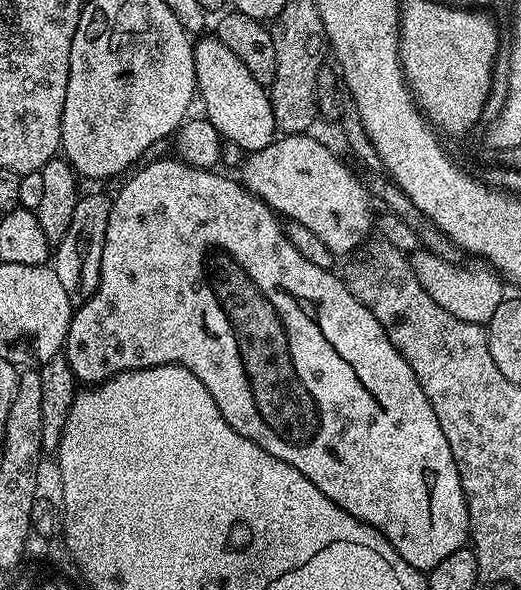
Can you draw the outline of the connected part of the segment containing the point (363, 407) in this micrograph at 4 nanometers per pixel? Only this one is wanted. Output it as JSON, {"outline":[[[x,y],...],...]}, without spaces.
{"outline":[[[178,159],[151,161],[148,165],[142,165],[126,178],[128,181],[120,187],[119,194],[114,194],[105,227],[105,247],[101,251],[99,285],[72,315],[65,354],[76,382],[94,387],[116,373],[124,373],[126,369],[144,369],[154,365],[185,367],[193,371],[201,383],[205,383],[209,395],[213,395],[213,403],[217,403],[221,415],[225,415],[225,423],[229,423],[233,431],[245,435],[245,439],[257,443],[257,447],[269,455],[277,455],[277,459],[289,463],[289,467],[297,467],[297,471],[301,471],[301,475],[305,475],[313,487],[329,495],[337,507],[372,525],[393,546],[397,555],[401,555],[401,559],[405,559],[405,563],[414,569],[430,571],[441,563],[441,559],[464,548],[469,541],[471,520],[467,496],[461,487],[461,475],[457,471],[453,451],[449,451],[449,439],[445,439],[445,431],[441,431],[441,423],[437,423],[437,415],[425,391],[421,391],[421,383],[417,383],[413,367],[409,367],[397,347],[393,347],[389,335],[385,335],[381,323],[377,323],[369,307],[352,295],[342,276],[335,274],[334,277],[329,270],[310,261],[287,238],[283,230],[284,222],[275,210],[250,193],[236,178],[234,181],[231,177],[222,177],[219,171],[194,169]]]}

